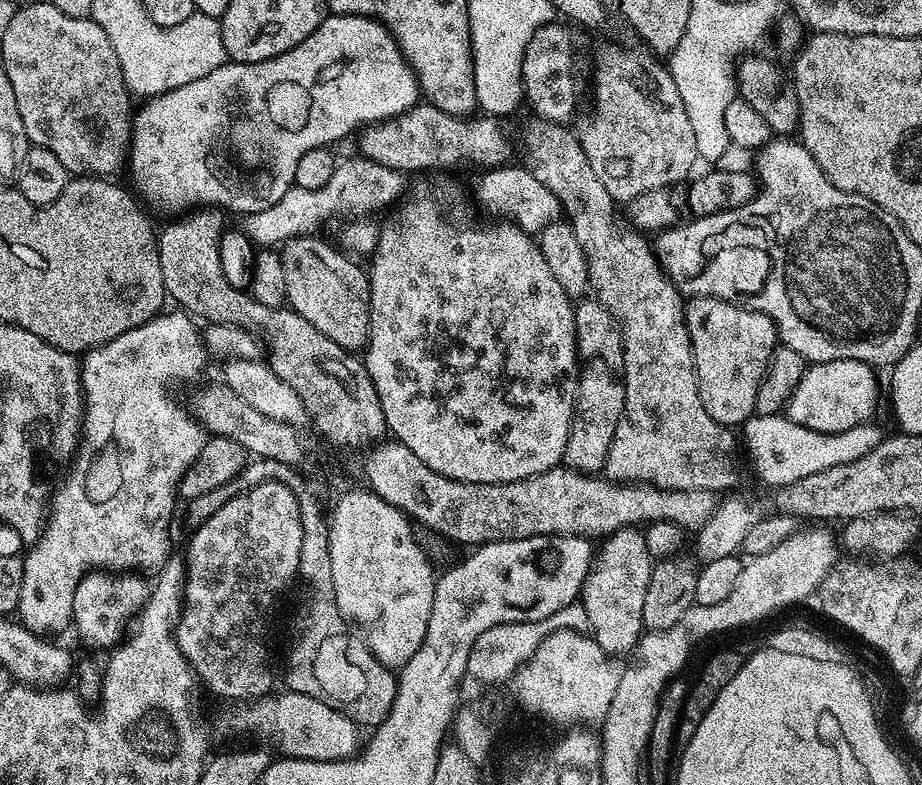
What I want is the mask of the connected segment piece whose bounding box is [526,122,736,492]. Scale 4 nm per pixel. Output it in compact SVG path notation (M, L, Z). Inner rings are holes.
M547 122L537 123L537 128L532 128L528 132L528 160L526 167L528 171L534 174L534 178L538 178L538 182L542 182L542 186L546 186L560 200L560 206L563 215L566 217L567 223L571 224L574 234L577 236L578 245L581 246L584 255L587 256L586 272L588 272L588 284L593 288L595 295L598 297L600 304L609 311L609 314L616 320L620 329L620 338L624 341L624 366L622 369L622 383L624 385L624 419L614 434L614 442L608 451L608 457L604 463L602 472L609 481L619 482L622 485L644 484L652 485L655 488L662 488L670 491L702 491L704 489L716 490L720 483L732 484L736 480L736 460L732 457L732 435L733 433L724 425L714 422L714 418L710 418L710 414L706 414L706 410L702 406L702 398L698 394L698 382L696 381L696 371L694 370L694 362L692 361L692 343L690 342L690 334L688 328L684 325L684 306L685 301L682 299L680 292L672 284L664 274L664 269L660 267L659 260L656 259L655 251L643 240L645 237L640 236L623 236L620 228L616 225L616 216L612 213L614 203L610 194L606 194L606 186L602 186L602 182L598 178L598 174L594 174L594 166L590 166L590 162L586 158L586 154L582 150L579 139L575 135L572 136L567 131L567 127L550 124Z

